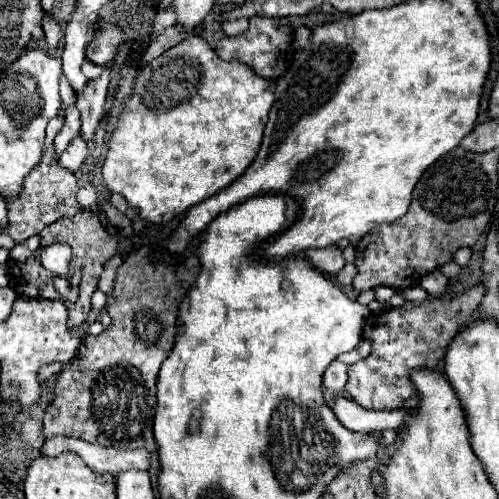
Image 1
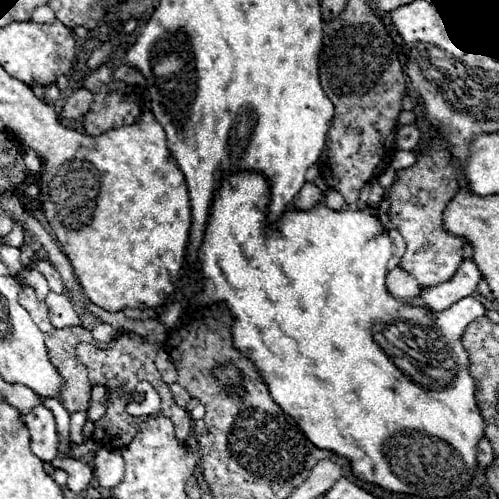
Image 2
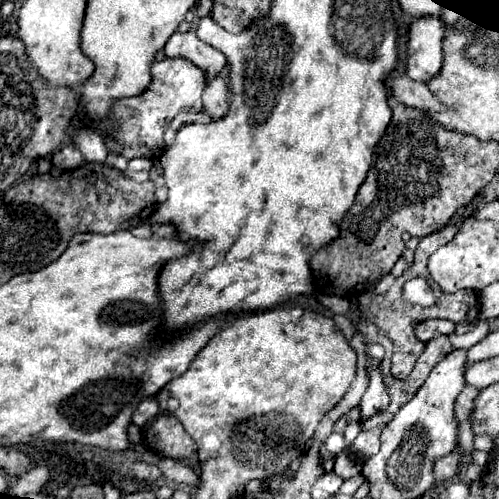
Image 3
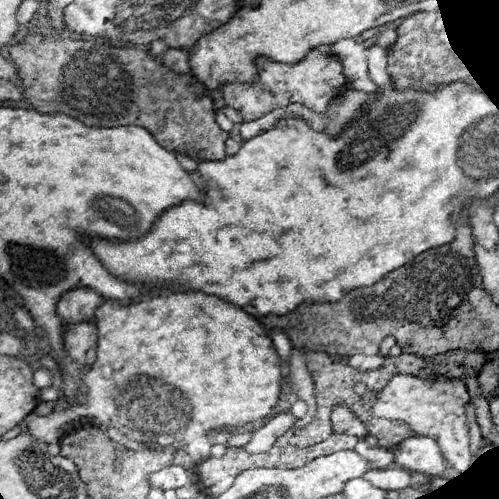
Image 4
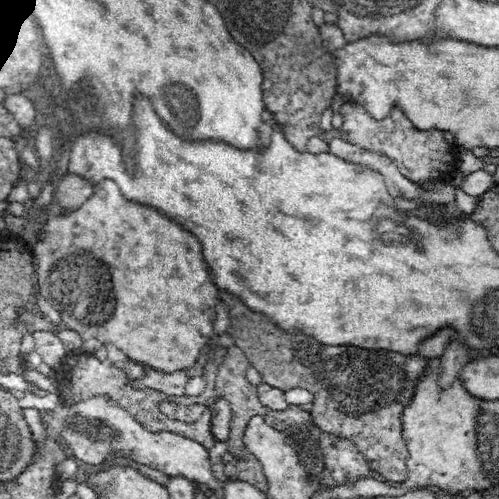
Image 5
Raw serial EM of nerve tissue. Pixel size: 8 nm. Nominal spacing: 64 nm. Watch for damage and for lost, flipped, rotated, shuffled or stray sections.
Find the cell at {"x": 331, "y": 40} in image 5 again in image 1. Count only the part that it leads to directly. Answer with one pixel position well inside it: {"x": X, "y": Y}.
{"x": 436, "y": 284}

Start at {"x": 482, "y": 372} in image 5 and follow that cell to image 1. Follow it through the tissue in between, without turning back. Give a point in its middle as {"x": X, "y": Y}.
{"x": 134, "y": 492}

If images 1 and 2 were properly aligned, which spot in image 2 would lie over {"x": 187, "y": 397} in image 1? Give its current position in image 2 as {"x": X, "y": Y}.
{"x": 311, "y": 397}

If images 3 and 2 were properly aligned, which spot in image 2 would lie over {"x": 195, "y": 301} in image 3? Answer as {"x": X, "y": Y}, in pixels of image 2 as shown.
{"x": 227, "y": 190}

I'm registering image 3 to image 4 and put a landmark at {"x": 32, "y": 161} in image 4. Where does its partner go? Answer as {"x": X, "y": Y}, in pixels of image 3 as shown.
{"x": 17, "y": 330}

